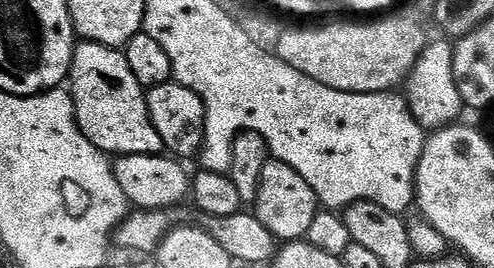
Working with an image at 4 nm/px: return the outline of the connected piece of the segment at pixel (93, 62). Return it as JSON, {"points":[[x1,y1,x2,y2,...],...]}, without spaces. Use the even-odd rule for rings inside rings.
{"points":[[80,43,71,63,69,91,75,103,79,129,93,146,115,158,133,154,158,156,164,151,162,138,151,121,147,92,120,49]]}

